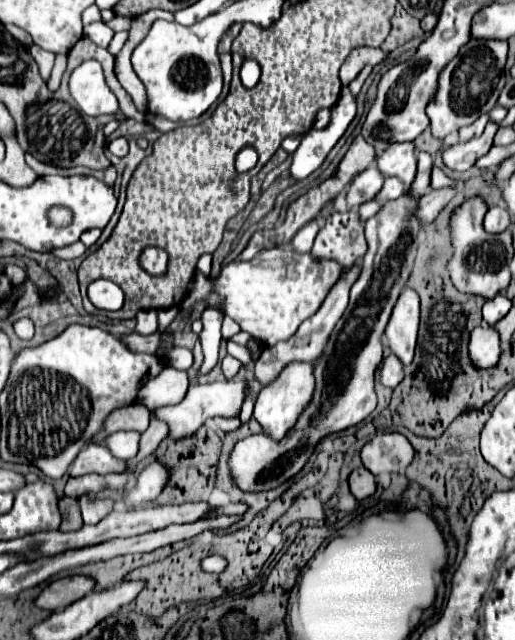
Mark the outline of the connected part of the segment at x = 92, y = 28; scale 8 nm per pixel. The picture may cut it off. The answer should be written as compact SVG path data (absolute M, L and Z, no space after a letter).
M95 21L91 25L84 26L83 34L93 41L101 41L99 47L107 47L111 37L113 37L113 31L103 23L103 21Z

